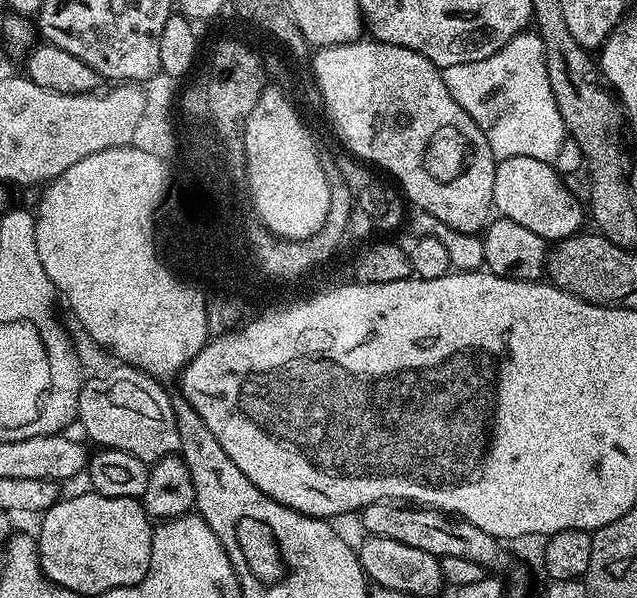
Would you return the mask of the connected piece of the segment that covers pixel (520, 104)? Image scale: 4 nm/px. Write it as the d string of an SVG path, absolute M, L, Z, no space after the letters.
M524 32L513 36L505 48L493 52L485 60L453 64L442 67L443 79L457 104L469 112L469 116L481 128L491 149L491 155L497 160L513 156L533 156L533 160L554 163L565 147L568 137L561 112L557 112L557 100L553 100L553 88L549 88L549 68L545 68L545 44L535 32Z

